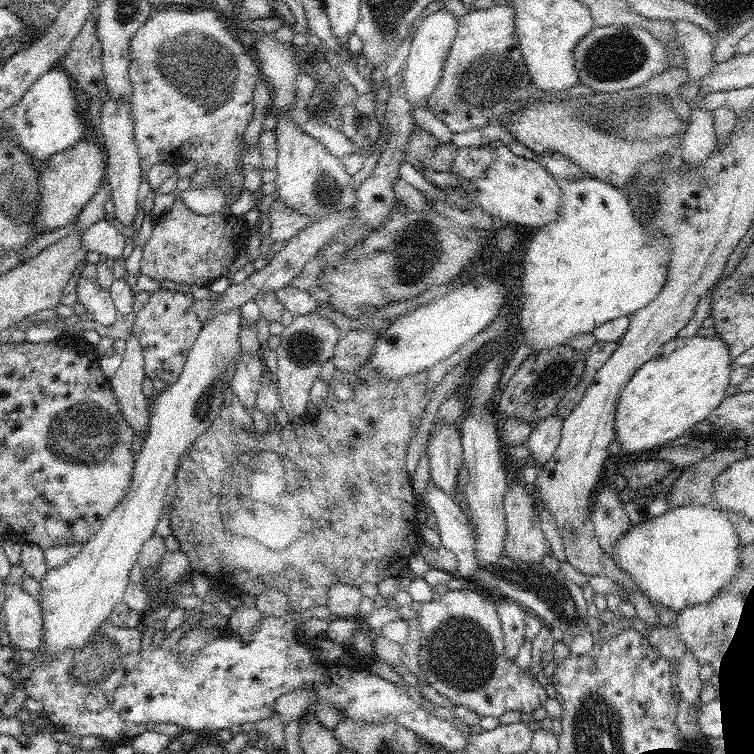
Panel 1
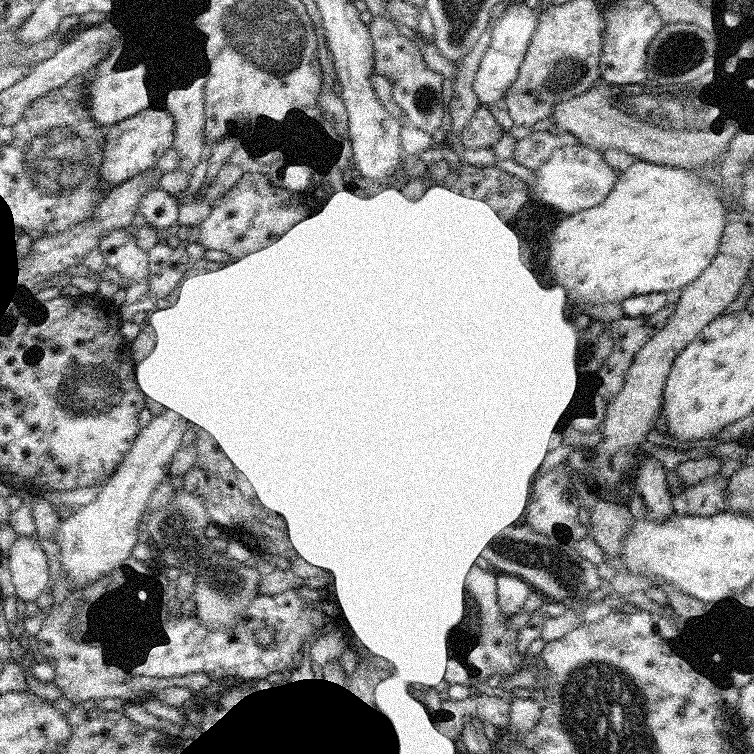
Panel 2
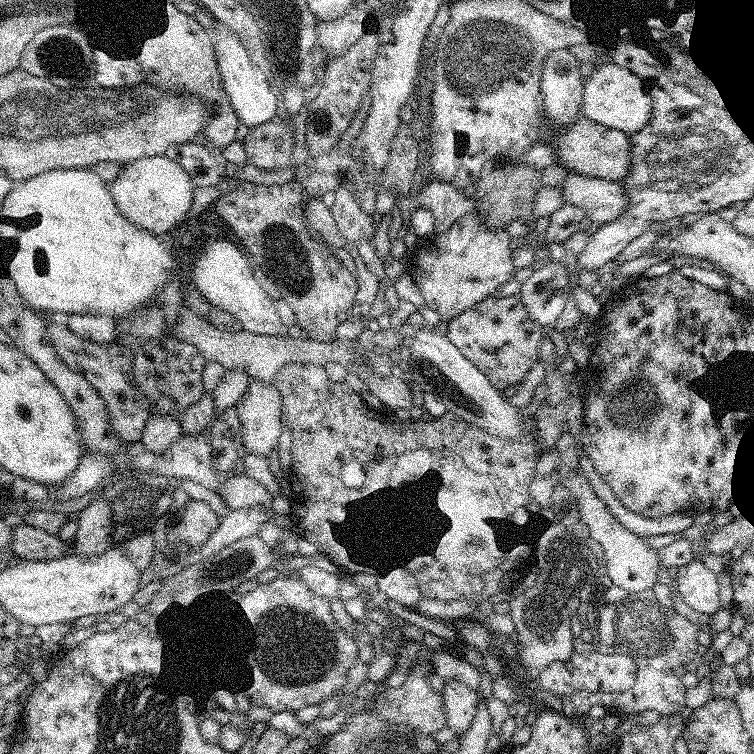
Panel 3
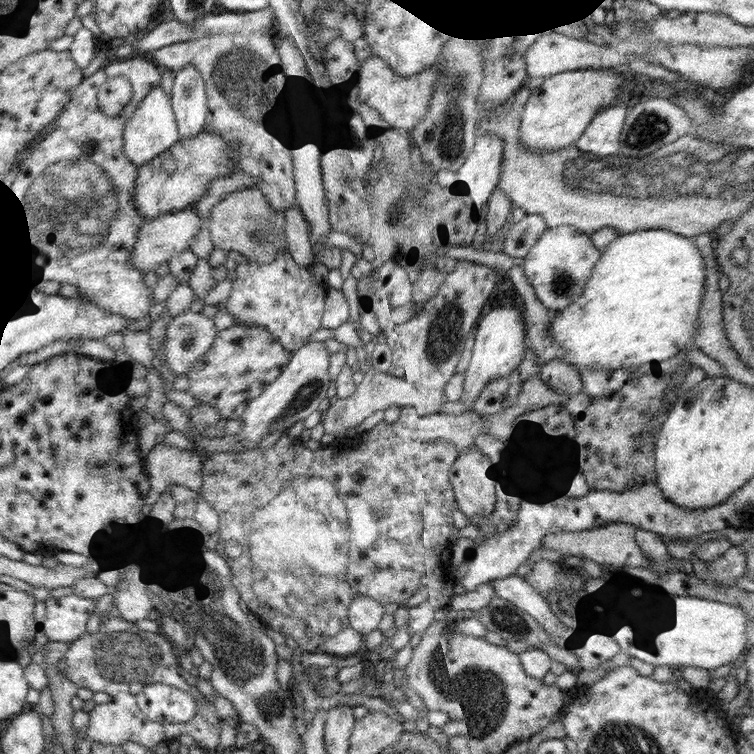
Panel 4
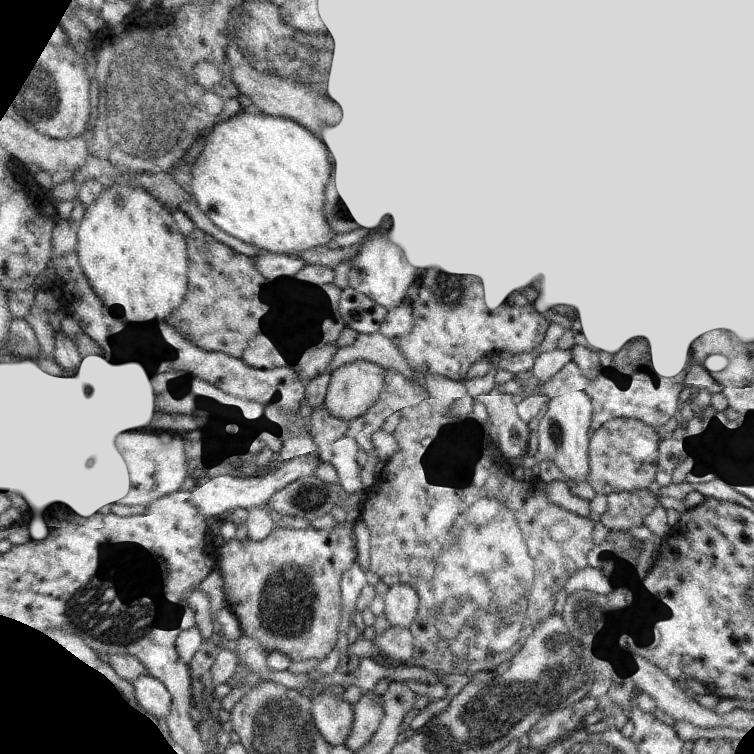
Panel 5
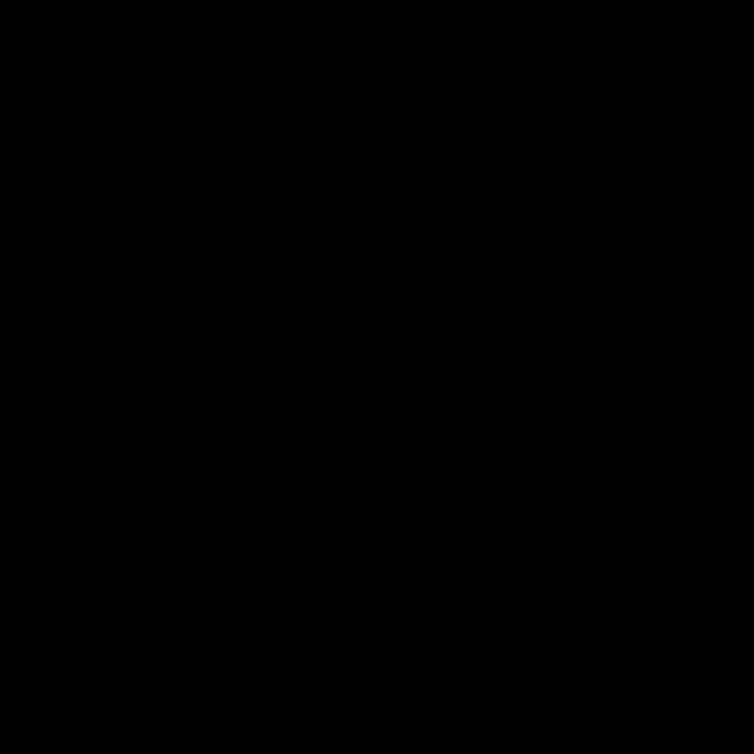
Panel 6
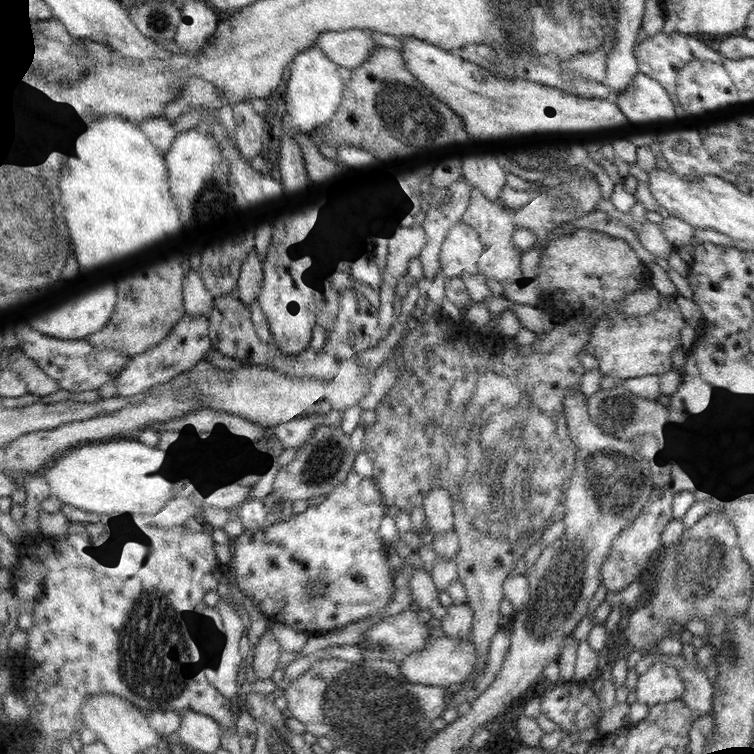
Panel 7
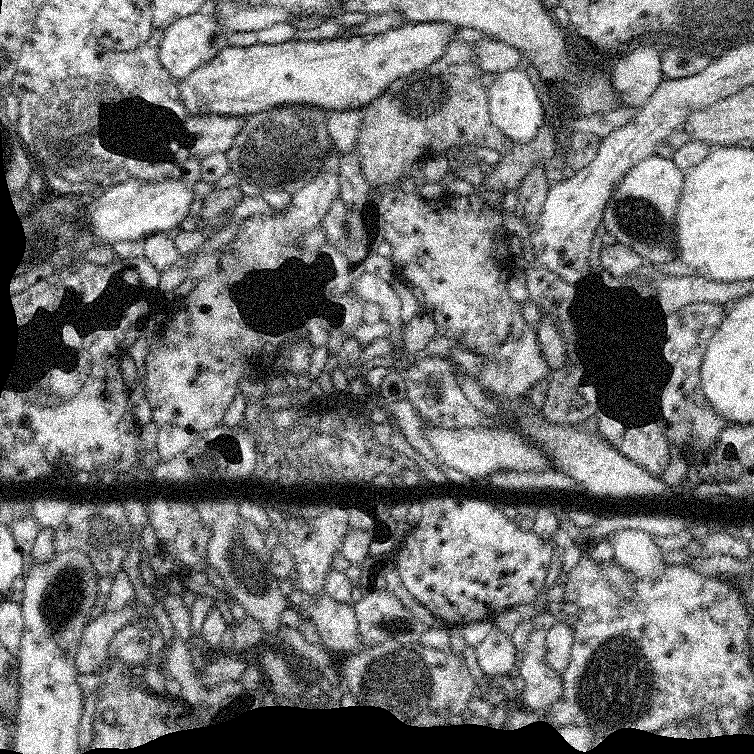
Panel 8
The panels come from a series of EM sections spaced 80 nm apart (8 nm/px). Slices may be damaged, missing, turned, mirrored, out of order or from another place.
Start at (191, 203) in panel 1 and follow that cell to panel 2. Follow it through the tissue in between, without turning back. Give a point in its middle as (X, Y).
(292, 176)

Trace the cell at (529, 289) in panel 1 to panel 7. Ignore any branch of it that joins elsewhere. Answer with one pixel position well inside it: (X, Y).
(121, 209)

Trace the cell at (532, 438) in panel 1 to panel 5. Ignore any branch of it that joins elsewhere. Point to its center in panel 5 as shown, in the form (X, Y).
(267, 353)

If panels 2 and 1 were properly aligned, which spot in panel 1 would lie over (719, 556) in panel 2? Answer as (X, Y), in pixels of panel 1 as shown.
(678, 557)

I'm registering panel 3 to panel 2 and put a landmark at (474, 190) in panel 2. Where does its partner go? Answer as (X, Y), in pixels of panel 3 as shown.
(270, 212)

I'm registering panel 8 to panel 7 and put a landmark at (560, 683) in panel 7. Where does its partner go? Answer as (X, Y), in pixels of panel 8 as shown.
(233, 645)

